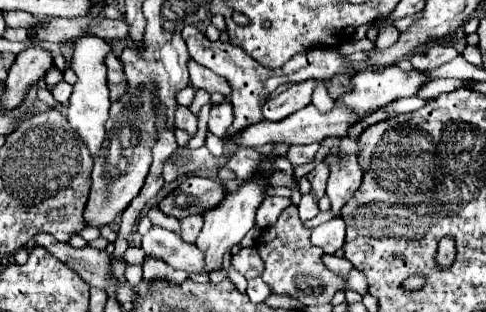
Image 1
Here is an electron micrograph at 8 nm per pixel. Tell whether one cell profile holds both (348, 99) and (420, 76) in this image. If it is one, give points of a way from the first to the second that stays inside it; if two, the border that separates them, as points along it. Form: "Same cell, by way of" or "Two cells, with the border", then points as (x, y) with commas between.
Same cell, by way of (392, 87)

